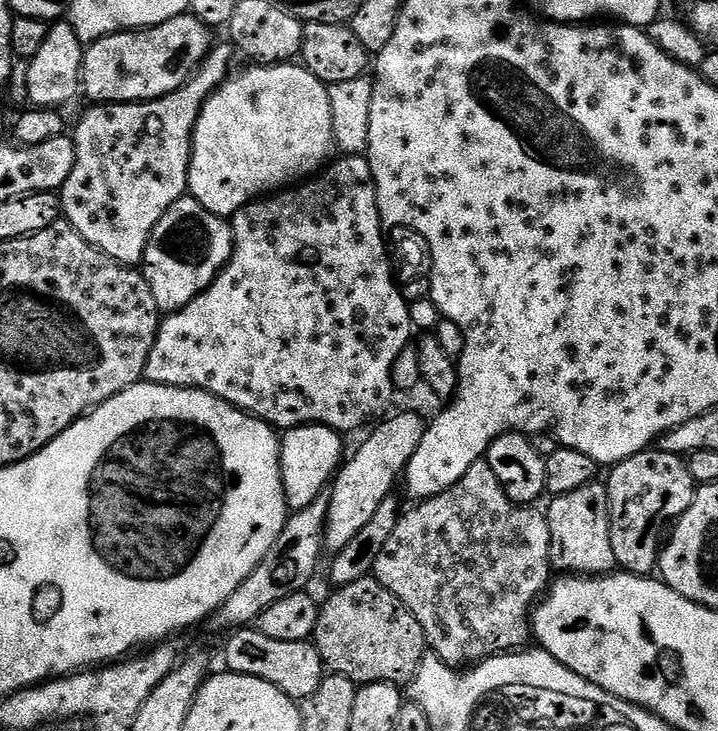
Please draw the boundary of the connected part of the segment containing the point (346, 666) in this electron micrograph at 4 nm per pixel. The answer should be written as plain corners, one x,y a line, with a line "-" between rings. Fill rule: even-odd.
372,576
362,578
358,582
350,582
346,586
336,588
328,601
320,604
318,626
314,643
318,654
324,660
325,669
337,676
350,678
358,686
386,682
397,686
411,685
418,674
422,658
426,654
426,641
422,626
418,626
418,618
386,590

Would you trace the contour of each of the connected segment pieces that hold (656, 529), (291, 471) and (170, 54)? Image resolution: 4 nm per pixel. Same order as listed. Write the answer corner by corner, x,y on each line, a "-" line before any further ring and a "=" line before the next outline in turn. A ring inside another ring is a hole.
645,450
623,460
609,472
612,473
606,479
606,487
614,558
623,571
634,576
651,577
660,562
662,537
666,529
686,510
690,510
698,485
687,463
674,452
=
300,424
297,428
287,429
280,436
280,473
284,497
292,512
306,510
310,502
325,495
335,475
345,459
341,433
324,424
=
185,14
175,16
153,28
138,28
127,32
115,32
87,45
80,71
83,95
96,104
138,104
146,100
157,100
178,90
196,73
196,68
208,57
214,47
213,29
203,24
197,16

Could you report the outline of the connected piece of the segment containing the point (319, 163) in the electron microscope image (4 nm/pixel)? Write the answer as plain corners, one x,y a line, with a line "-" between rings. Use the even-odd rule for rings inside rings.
296,62
248,67
252,68
229,75
223,86
209,96
192,131
188,192
206,210
225,218
235,216
240,208
265,194
275,194
305,178
315,177
337,151
328,85

